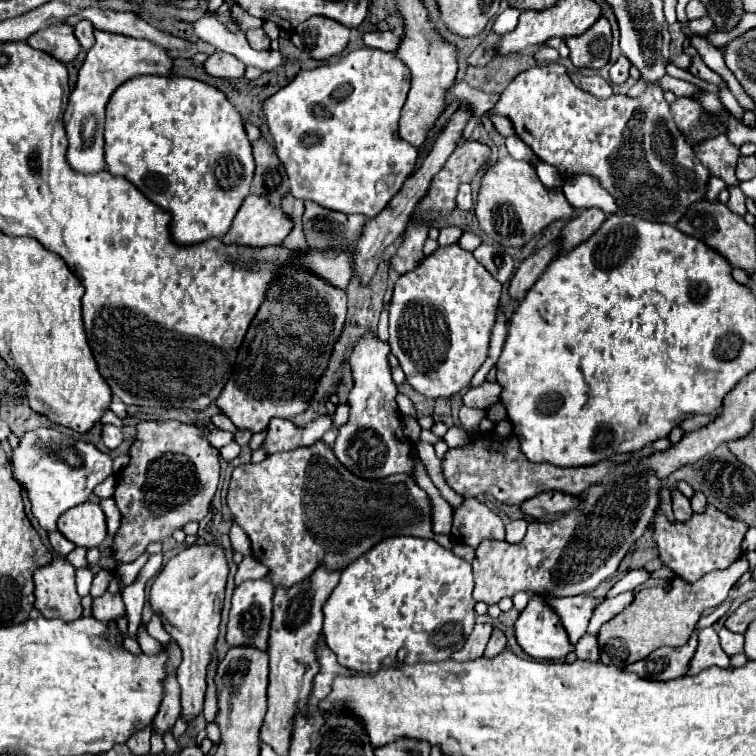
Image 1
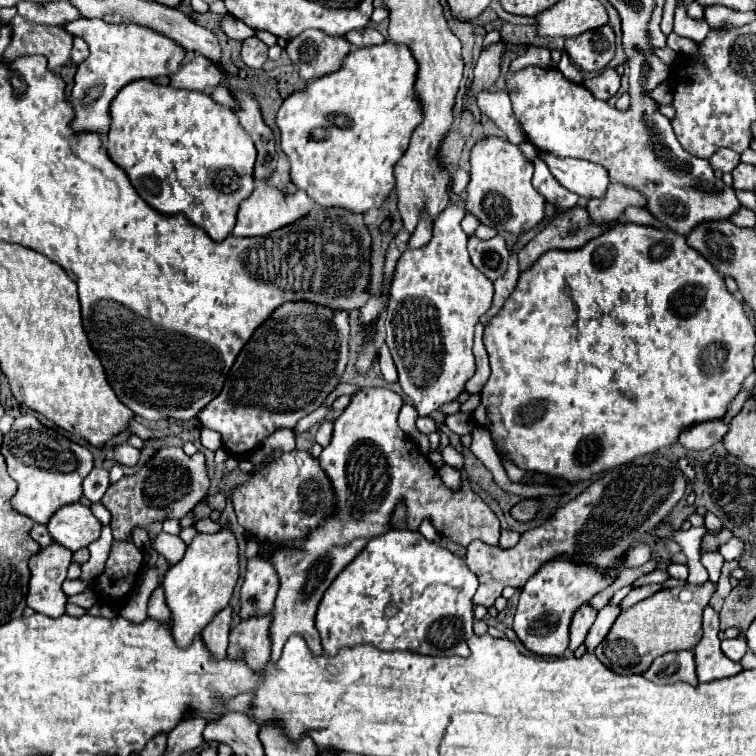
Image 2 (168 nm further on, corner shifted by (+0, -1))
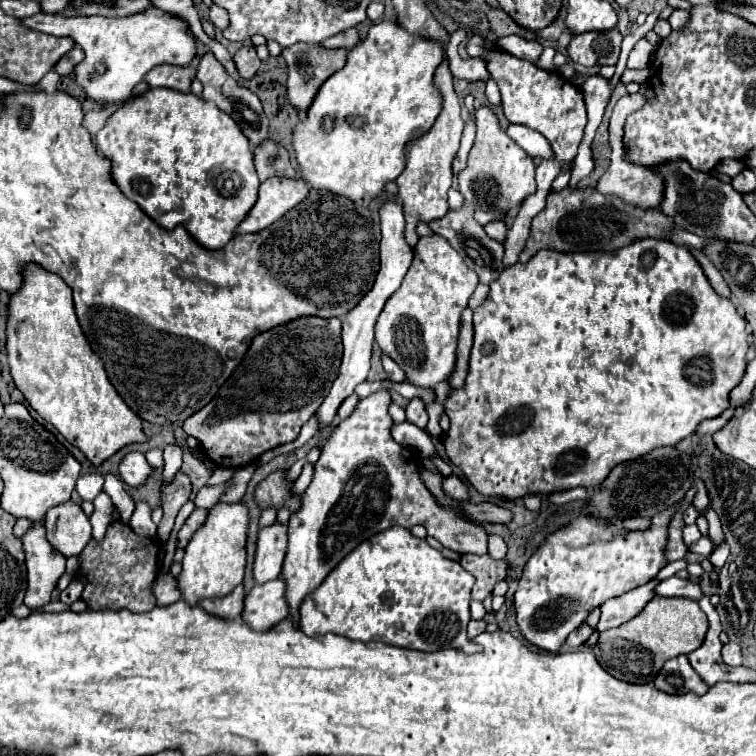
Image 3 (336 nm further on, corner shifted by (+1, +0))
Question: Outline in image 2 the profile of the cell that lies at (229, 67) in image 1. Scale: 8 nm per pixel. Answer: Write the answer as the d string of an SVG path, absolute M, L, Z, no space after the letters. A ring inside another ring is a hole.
M197 56L191 62L183 64L171 76L171 86L201 92L207 86L217 86L223 78L225 78L225 70L221 64L211 62L207 56Z

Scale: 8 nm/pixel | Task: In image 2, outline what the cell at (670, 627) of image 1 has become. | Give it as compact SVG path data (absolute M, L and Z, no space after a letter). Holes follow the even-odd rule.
M709 580L703 584L687 582L683 588L661 588L661 592L655 592L653 596L641 600L617 616L607 638L597 646L595 656L617 674L641 674L657 656L663 656L665 652L693 650L699 642L703 608L709 604L715 590L717 584ZM685 590L687 600L681 596Z

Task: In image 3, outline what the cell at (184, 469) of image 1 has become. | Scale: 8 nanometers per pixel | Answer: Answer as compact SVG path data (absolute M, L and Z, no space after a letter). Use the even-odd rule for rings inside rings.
M176 473L174 481L170 485L162 485L162 505L164 505L164 515L172 515L172 527L174 527L174 517L178 515L180 507L190 499L192 487L190 479L184 473Z

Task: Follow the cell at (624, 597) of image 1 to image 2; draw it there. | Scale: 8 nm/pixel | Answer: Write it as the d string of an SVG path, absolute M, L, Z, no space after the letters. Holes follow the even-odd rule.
M649 584L649 586L641 586L641 588L633 588L623 600L621 600L621 608L623 610L627 610L629 606L633 606L633 604L637 604L637 602L641 602L641 600L645 600L647 596L651 596L653 592L657 592L657 590L661 590L663 586L661 584Z

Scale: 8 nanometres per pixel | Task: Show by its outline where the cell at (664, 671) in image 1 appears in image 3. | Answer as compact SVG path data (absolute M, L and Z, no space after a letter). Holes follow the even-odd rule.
M678 655L670 661L666 661L666 665L662 667L662 671L658 673L654 685L670 695L684 695L684 693L696 693L696 695L704 695L710 687L700 679L700 675L696 675L696 671L692 669L692 665L688 663L686 655Z

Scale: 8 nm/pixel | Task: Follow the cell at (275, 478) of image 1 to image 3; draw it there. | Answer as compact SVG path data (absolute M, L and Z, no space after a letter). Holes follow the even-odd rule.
M274 471L270 473L258 487L256 487L256 501L258 507L264 511L266 507L274 505L274 507L290 507L290 511L296 511L300 505L300 497L290 497L290 485L288 481L284 481L284 473L286 471Z

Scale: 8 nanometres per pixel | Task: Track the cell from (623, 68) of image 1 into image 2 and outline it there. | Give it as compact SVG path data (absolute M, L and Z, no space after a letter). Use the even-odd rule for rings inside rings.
M607 68L597 78L585 80L585 86L591 90L591 94L595 98L609 100L619 90L619 80L621 80L621 76L617 74L617 70L615 68Z

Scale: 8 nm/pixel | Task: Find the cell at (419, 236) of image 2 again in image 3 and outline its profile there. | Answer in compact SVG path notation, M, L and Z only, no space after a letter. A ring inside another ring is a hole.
M462 205L460 209L450 209L440 221L432 221L430 229L432 229L436 235L440 233L440 237L446 237L446 239L450 241L450 245L460 253L460 257L464 259L464 263L466 263L472 271L478 273L480 283L486 283L486 285L488 285L488 283L492 283L492 281L498 279L500 271L504 269L504 265L502 265L504 247L502 247L498 241L490 239L490 237L486 235L484 227L482 227L480 223L476 223L476 219L474 219L474 207Z

